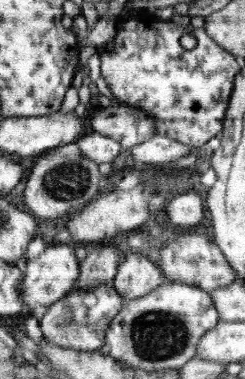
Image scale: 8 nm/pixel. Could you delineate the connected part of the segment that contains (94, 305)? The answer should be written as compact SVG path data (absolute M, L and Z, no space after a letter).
M100 284L94 288L78 288L48 308L39 321L40 328L45 340L62 348L78 349L80 352L98 351L107 342L107 332L124 306L124 296L116 292L114 286Z

